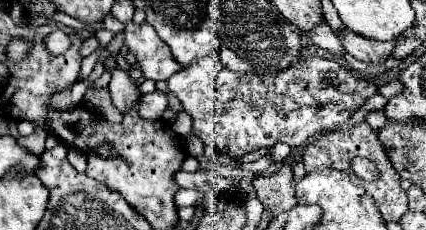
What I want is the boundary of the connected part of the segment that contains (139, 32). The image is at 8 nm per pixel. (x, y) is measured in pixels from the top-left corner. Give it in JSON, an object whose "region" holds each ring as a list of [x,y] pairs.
{"region":[[[129,21],[123,31],[123,45],[135,55],[143,79],[167,81],[173,73],[183,69],[179,63],[175,63],[171,49],[149,23],[137,25]]]}

